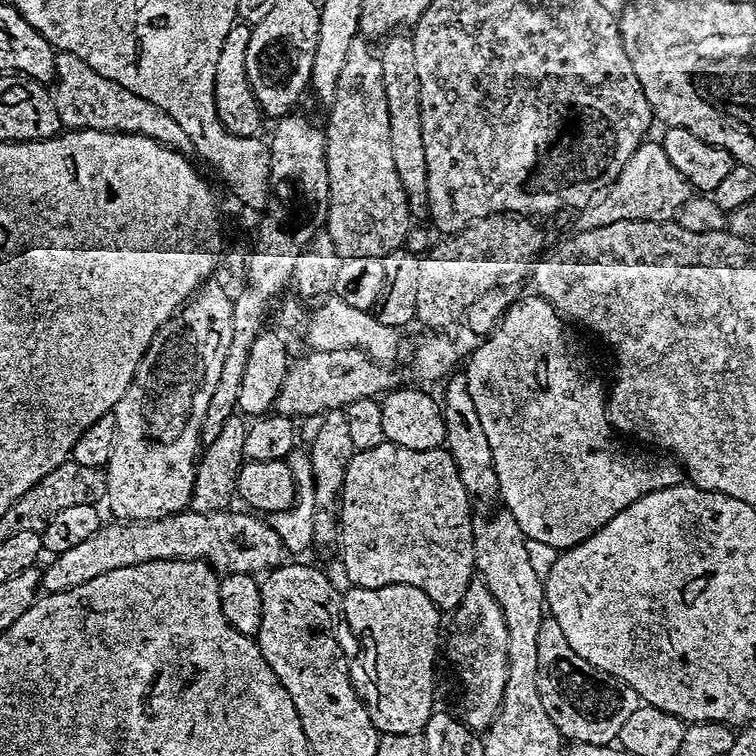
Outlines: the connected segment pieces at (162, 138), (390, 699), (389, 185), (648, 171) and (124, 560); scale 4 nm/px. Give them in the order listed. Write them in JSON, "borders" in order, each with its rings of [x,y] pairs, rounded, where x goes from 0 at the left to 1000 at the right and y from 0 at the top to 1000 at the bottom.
{"borders":[[[[75,67],[71,126],[79,163],[86,171],[118,169],[142,175],[176,175],[184,180],[204,183],[210,190],[230,196],[235,201],[247,202],[254,196],[249,171],[242,169],[235,159],[225,156],[225,151],[214,146],[214,140],[193,135],[193,130],[177,124],[177,119],[167,119],[167,114],[130,98],[124,87],[108,82],[108,77],[91,69]]],[[[512,772],[504,778],[462,776],[454,784],[455,820],[476,851],[476,864],[464,880],[466,906],[471,910],[499,968],[516,971],[560,970],[563,955],[574,940],[571,919],[577,915],[577,856],[583,856],[583,806],[553,775]]],[[[481,50],[471,52],[463,61],[444,128],[433,148],[434,164],[429,177],[434,226],[431,304],[437,315],[442,315],[442,325],[452,341],[507,341],[536,321],[542,282],[532,235],[526,235],[526,220],[521,220],[505,82]]],[[[853,188],[839,198],[833,214],[823,220],[823,230],[812,235],[807,247],[800,249],[787,265],[782,265],[774,275],[761,282],[762,302],[769,307],[786,304],[791,299],[807,299],[807,294],[828,294],[829,291],[858,291],[860,294],[889,294],[898,287],[899,275],[907,269],[913,258],[913,245],[907,234],[896,225],[892,214],[881,204],[877,189]]],[[[245,675],[208,688],[134,692],[132,700],[119,706],[119,712],[103,717],[103,722],[93,728],[70,734],[65,739],[69,742],[57,747],[57,782],[81,783],[106,775],[108,770],[119,770],[119,765],[127,765],[140,754],[205,741],[269,741],[291,759],[344,759],[370,750],[378,729],[356,689],[328,675],[307,676],[262,680]]]]}

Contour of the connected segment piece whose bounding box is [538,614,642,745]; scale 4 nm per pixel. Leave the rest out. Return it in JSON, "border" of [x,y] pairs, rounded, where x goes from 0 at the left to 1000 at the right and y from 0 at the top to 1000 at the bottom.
{"border":[[[728,812],[721,813],[712,832],[712,918],[742,974],[765,984],[808,985],[819,975],[828,950],[849,930],[845,918],[828,902],[780,881],[775,870],[765,870],[754,860],[743,828]]]}

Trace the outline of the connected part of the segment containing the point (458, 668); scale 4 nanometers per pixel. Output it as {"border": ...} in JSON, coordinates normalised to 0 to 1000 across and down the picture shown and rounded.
{"border":[[[626,765],[611,796],[597,811],[598,837],[591,837],[590,857],[593,852],[593,873],[598,877],[598,884],[603,888],[603,894],[608,898],[608,942],[606,951],[618,963],[635,971],[640,964],[651,959],[651,952],[659,944],[664,918],[669,913],[669,892],[672,890],[672,866],[669,865],[669,817],[664,817],[664,802],[648,786],[648,780],[642,775],[639,767]]]}

